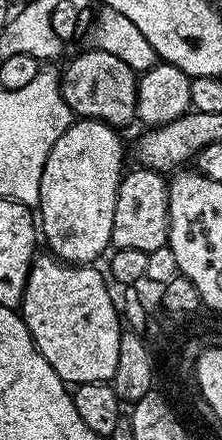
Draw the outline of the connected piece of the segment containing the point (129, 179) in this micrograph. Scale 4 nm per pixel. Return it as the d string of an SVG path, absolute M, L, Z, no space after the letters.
M145 168L127 169L116 196L116 213L112 216L110 245L114 250L136 248L151 254L170 241L170 188L165 173Z

